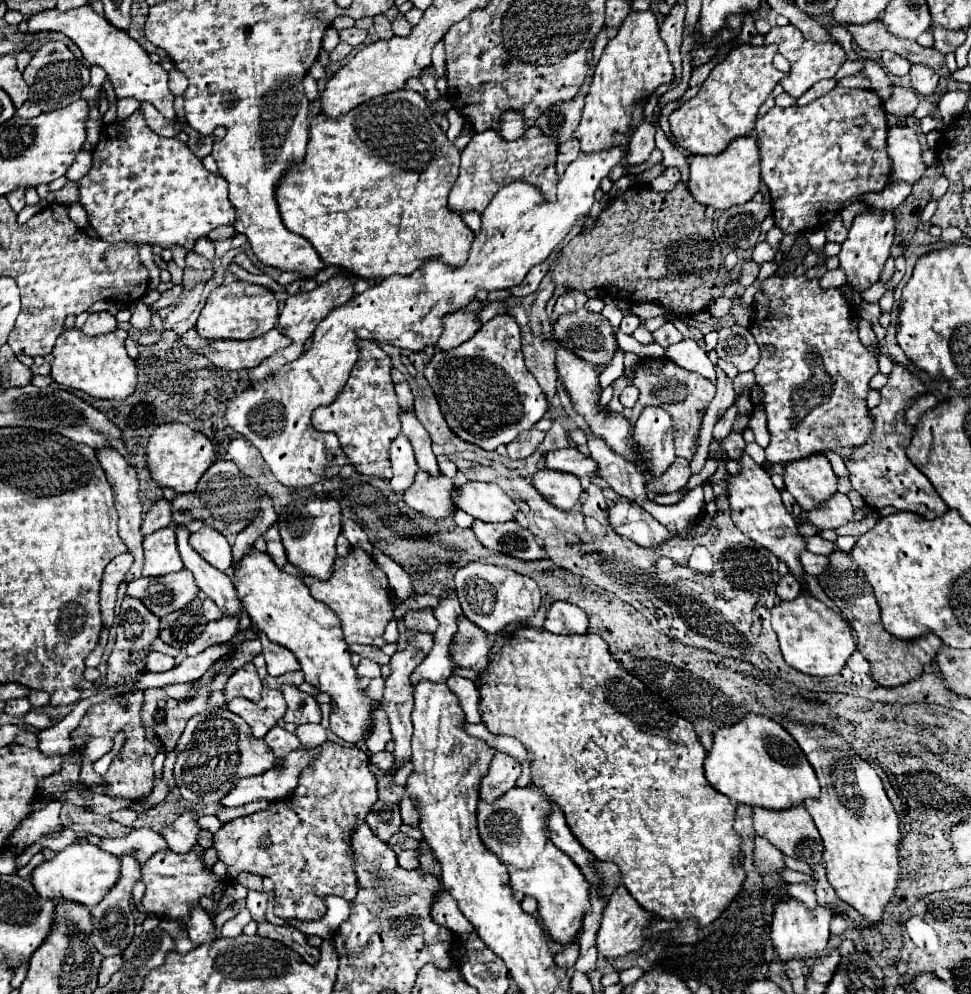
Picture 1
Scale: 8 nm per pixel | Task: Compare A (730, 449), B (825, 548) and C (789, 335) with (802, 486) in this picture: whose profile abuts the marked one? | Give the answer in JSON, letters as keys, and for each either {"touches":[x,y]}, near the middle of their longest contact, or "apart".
{"A":"apart","B":"apart","C":{"touches":[804,457]}}

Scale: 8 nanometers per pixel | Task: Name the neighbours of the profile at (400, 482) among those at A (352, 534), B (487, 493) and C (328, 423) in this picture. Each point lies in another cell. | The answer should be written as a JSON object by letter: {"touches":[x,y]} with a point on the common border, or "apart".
{"A":"apart","B":"apart","C":{"touches":[389,455]}}

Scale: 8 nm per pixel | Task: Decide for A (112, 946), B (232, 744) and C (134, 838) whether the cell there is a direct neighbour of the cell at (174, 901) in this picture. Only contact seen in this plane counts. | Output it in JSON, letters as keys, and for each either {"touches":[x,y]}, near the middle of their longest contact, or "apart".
{"A":{"touches":[140,871]},"B":"apart","C":{"touches":[154,854]}}

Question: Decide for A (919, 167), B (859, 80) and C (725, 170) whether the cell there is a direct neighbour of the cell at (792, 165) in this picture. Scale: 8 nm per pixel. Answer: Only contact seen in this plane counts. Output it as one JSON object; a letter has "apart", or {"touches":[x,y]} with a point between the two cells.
{"A":{"touches":[888,152]},"B":{"touches":[853,87]},"C":{"touches":[759,156]}}

